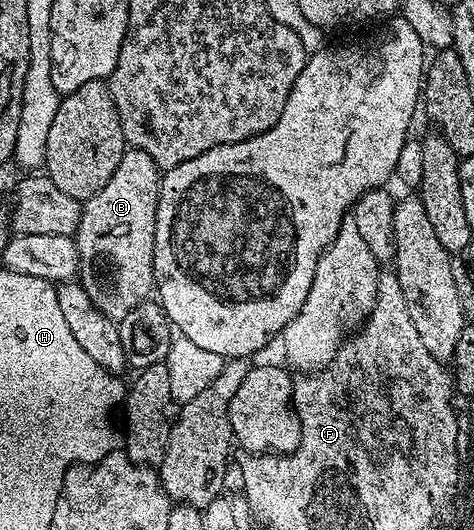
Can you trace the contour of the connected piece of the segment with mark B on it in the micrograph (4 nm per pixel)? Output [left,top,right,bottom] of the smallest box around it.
[75,147,163,321]

